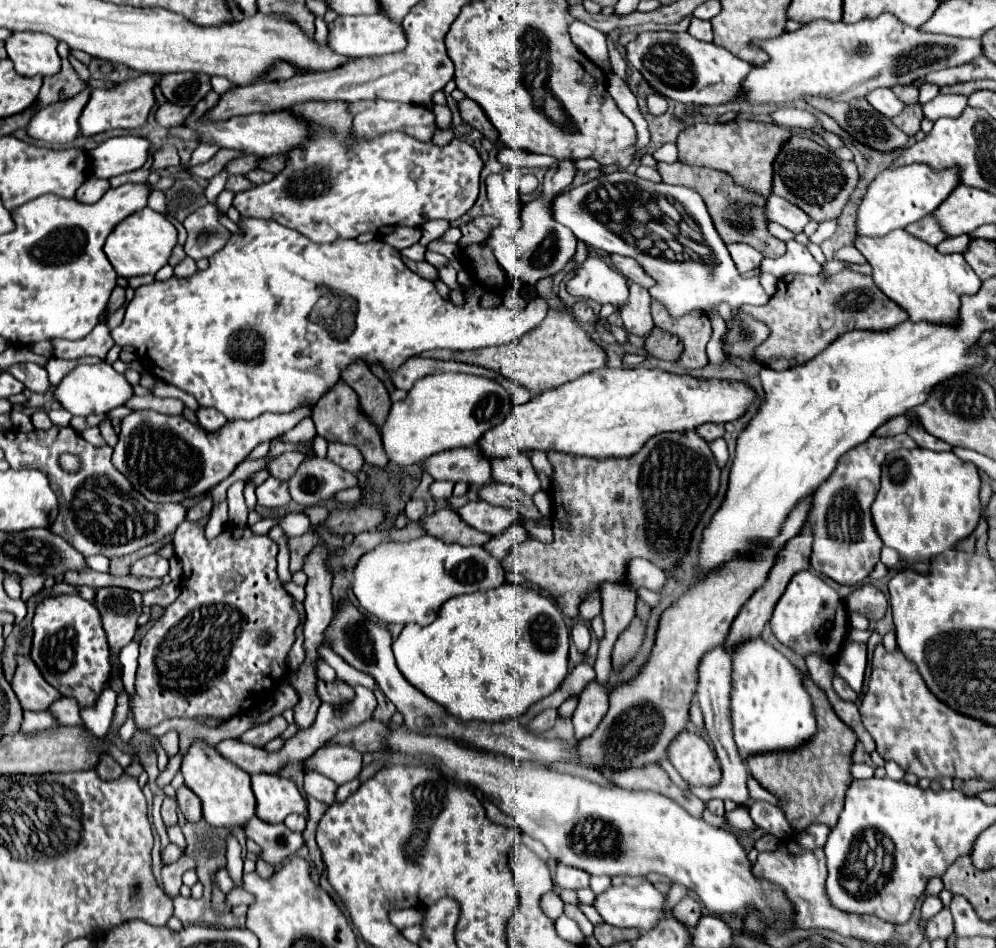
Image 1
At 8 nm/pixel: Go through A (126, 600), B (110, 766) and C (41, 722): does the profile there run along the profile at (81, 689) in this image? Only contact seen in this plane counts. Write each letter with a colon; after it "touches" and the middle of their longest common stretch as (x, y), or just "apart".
A: touches (103, 629)
B: apart
C: apart

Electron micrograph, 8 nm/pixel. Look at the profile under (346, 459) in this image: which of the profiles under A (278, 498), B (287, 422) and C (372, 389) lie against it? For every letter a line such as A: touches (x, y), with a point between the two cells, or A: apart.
A: apart
B: apart
C: apart

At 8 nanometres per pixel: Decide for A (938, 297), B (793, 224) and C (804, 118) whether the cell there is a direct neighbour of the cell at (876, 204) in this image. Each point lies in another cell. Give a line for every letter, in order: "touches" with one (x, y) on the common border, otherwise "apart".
A: touches (880, 236)
B: apart
C: apart

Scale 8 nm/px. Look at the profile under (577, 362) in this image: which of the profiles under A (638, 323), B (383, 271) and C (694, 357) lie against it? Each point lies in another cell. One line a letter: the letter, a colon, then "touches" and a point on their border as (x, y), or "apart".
A: apart
B: touches (487, 346)
C: apart

